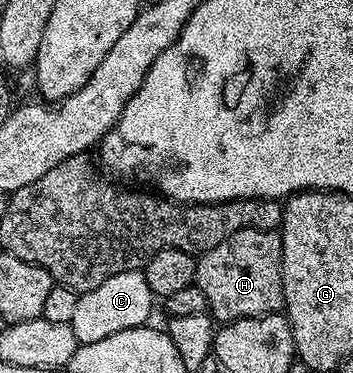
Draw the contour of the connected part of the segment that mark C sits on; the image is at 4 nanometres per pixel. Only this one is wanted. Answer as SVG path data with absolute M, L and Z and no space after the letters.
M128 268L116 276L108 276L100 288L79 294L69 324L72 332L76 332L79 343L104 340L104 336L112 336L112 332L124 332L128 328L147 325L151 321L150 313L153 312L154 305L156 299L148 288L145 273L138 268Z

